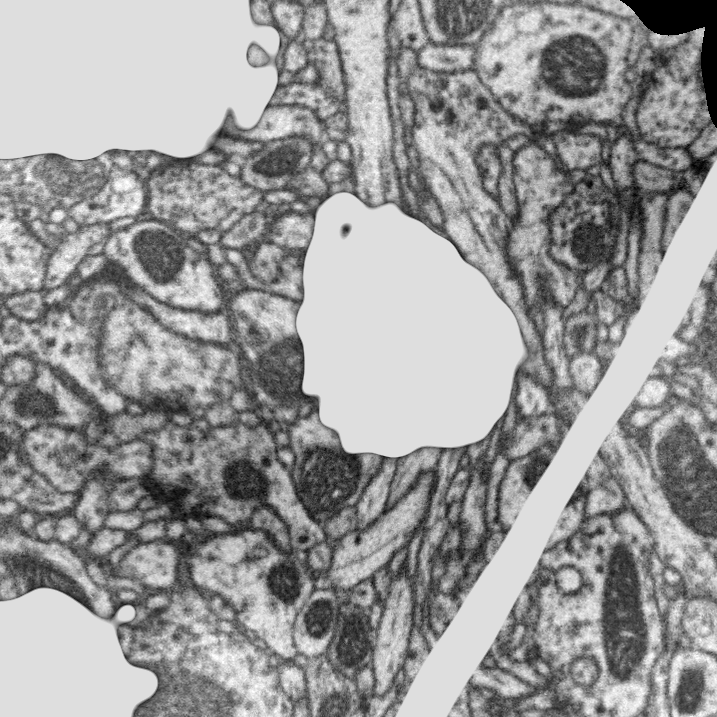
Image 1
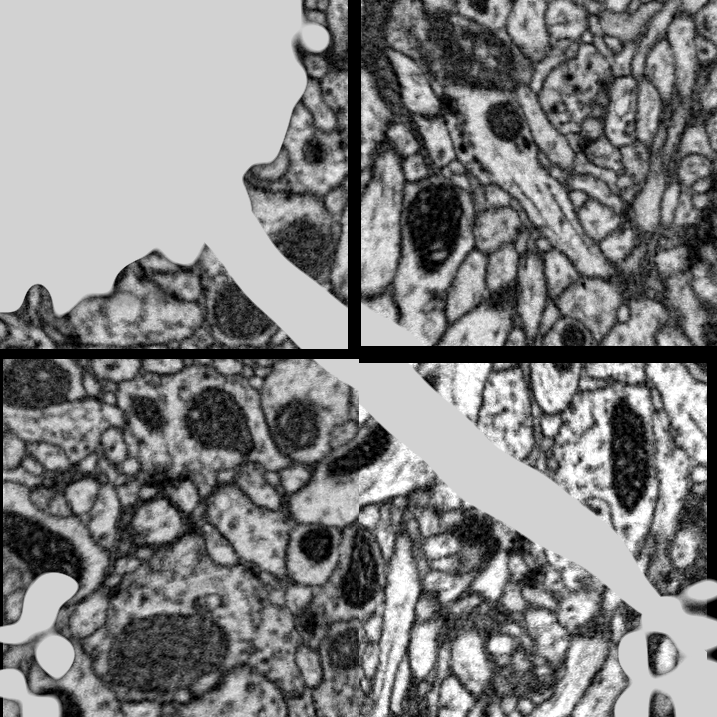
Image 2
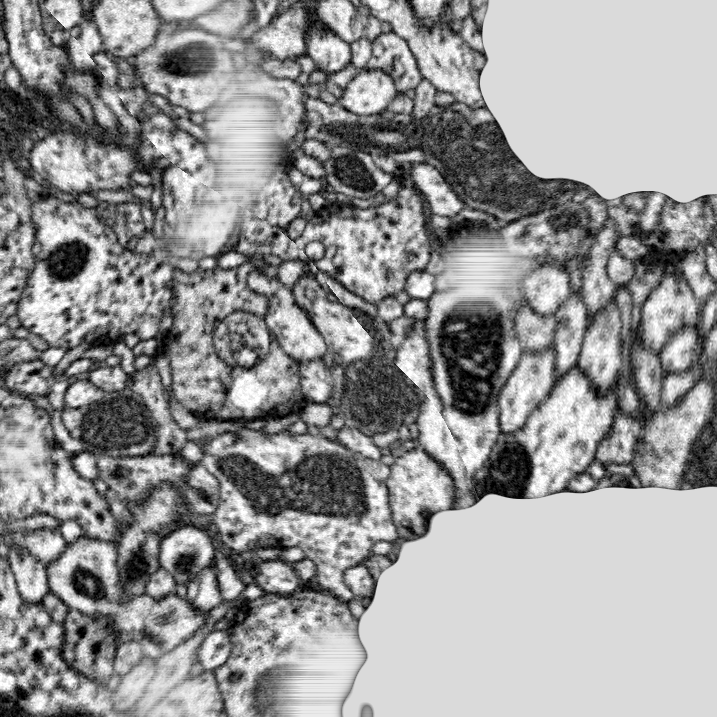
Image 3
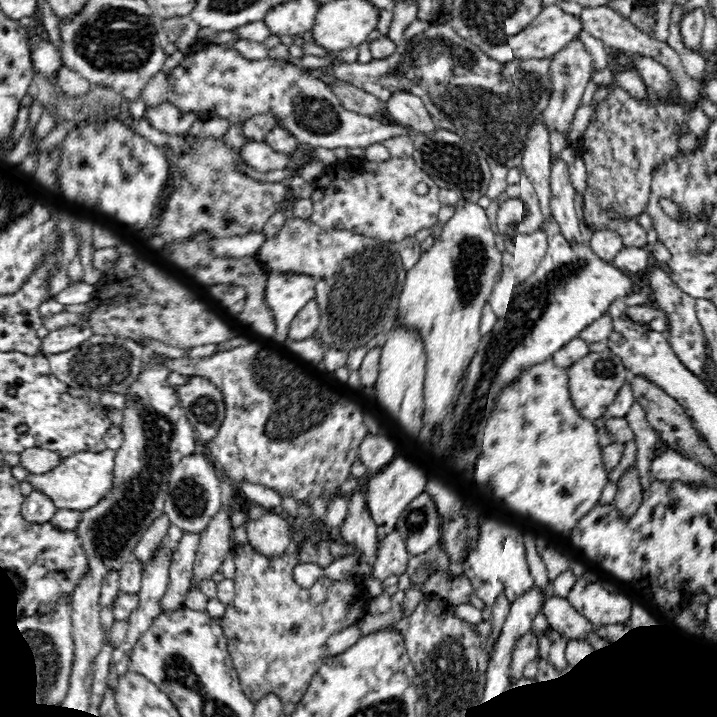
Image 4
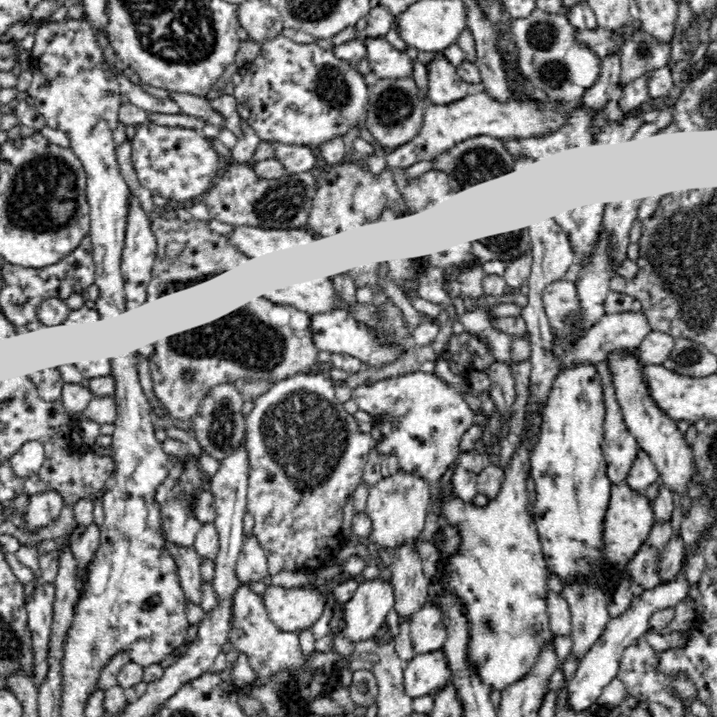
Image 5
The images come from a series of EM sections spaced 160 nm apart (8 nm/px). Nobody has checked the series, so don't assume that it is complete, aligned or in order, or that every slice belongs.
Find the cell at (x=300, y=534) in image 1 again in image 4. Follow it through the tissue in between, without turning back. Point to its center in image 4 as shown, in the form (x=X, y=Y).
(x=295, y=409)

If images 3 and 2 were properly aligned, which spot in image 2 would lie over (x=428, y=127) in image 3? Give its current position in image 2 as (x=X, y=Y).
(x=372, y=4)

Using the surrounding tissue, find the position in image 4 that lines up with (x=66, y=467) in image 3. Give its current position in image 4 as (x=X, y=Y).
(x=76, y=406)

